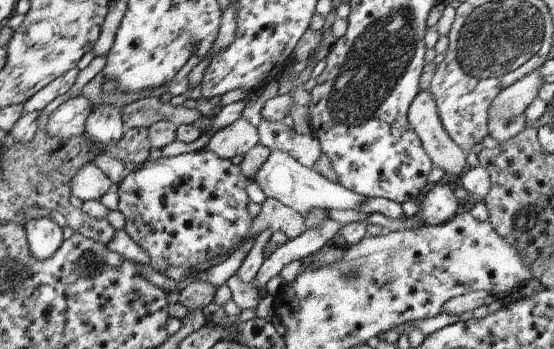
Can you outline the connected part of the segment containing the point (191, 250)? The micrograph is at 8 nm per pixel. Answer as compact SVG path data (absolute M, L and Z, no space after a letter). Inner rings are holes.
M201 149L177 156L161 156L160 159L149 159L144 165L130 167L126 179L116 188L118 210L125 217L126 233L142 251L146 251L152 269L158 273L164 273L171 266L191 270L216 257L226 258L246 239L252 225L252 217L246 211L246 181L240 165L222 159L212 151Z

